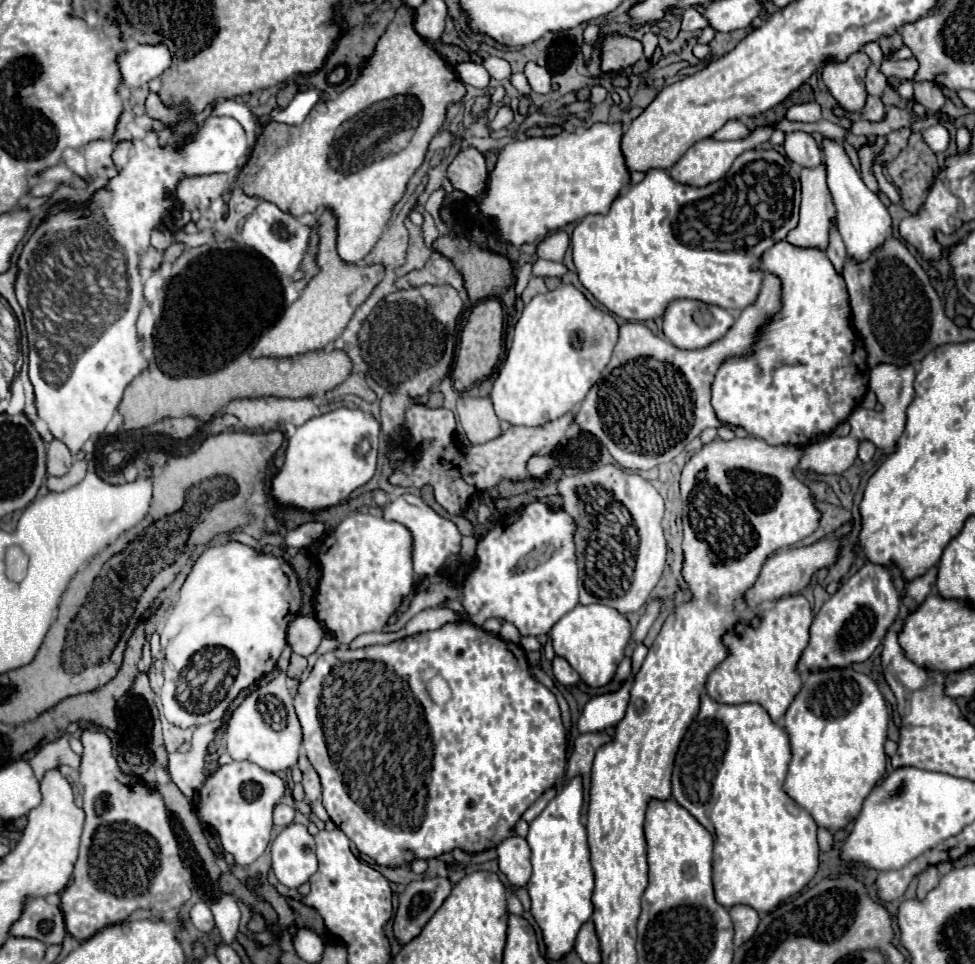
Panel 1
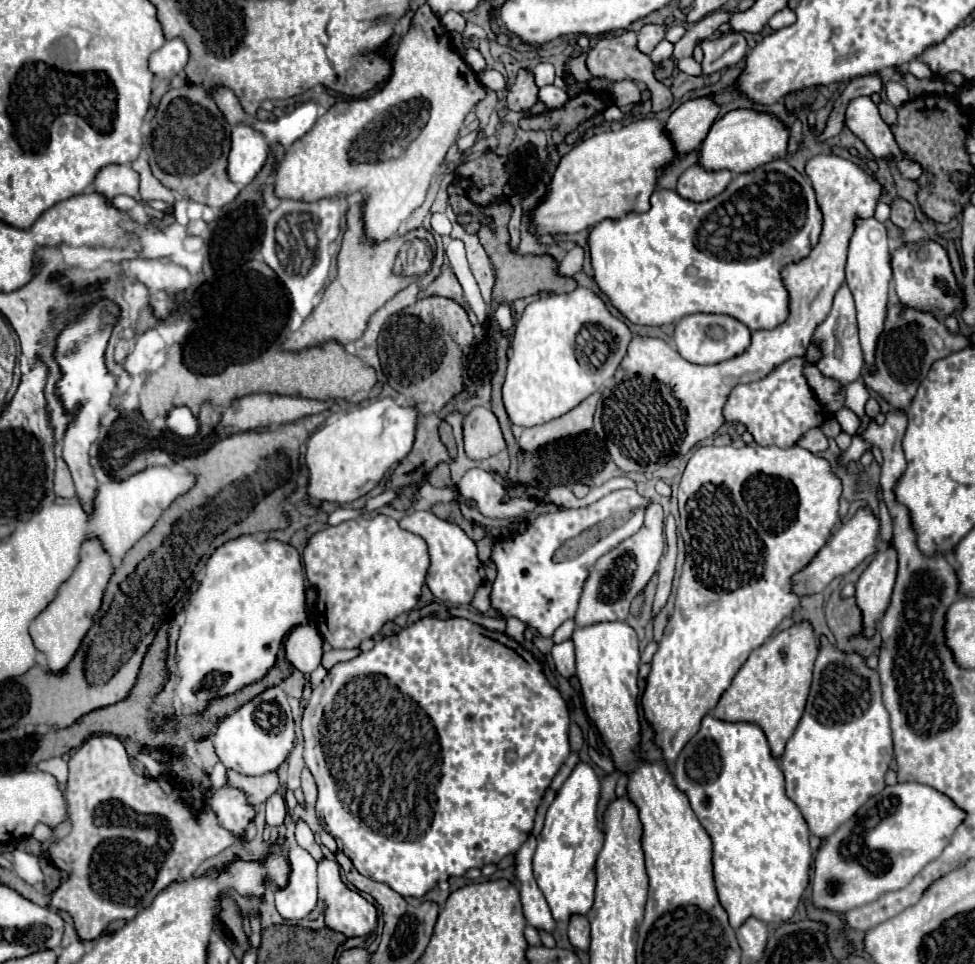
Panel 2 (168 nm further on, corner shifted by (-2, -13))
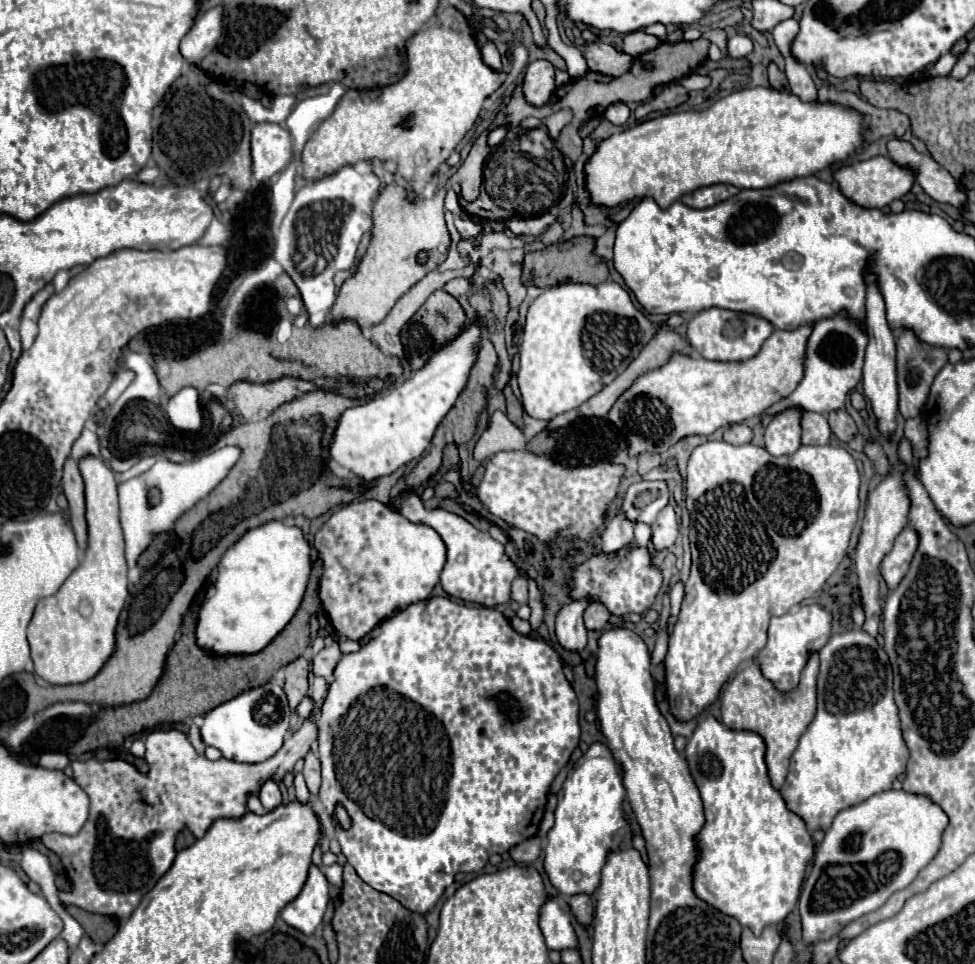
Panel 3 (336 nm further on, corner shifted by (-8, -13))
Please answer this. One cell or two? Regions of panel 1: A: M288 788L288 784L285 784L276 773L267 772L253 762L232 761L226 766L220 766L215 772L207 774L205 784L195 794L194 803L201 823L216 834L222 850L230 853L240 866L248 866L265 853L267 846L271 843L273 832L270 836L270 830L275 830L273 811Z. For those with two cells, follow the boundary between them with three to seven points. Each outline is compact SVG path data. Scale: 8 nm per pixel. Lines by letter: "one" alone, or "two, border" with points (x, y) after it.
A: one

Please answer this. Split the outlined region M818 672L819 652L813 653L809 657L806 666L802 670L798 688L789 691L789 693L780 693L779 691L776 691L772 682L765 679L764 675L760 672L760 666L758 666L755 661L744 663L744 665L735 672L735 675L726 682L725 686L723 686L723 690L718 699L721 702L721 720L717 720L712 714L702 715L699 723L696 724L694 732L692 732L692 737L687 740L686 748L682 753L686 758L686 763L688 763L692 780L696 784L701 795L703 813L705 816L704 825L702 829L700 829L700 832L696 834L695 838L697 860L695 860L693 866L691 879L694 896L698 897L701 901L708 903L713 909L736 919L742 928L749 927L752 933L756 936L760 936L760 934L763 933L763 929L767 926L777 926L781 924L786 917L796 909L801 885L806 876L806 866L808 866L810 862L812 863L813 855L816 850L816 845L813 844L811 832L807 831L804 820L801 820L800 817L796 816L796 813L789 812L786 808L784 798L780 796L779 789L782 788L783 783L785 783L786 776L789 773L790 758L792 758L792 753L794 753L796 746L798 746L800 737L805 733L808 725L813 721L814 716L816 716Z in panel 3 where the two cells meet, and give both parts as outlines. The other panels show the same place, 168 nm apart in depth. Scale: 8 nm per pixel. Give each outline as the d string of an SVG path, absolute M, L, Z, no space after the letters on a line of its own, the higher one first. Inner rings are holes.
M819 652L811 654L802 670L798 688L789 693L776 691L774 684L760 672L755 661L744 663L735 675L726 682L720 694L721 723L728 729L758 733L766 744L765 763L768 778L776 790L782 788L789 773L790 758L798 746L799 739L816 716L817 676Z
M705 714L685 747L682 754L701 795L705 816L704 825L695 838L697 860L691 879L694 896L760 936L765 927L781 924L796 909L806 866L812 863L816 850L811 832L807 831L804 820L789 812L784 798L768 778L766 744L758 733L728 729L712 714Z

